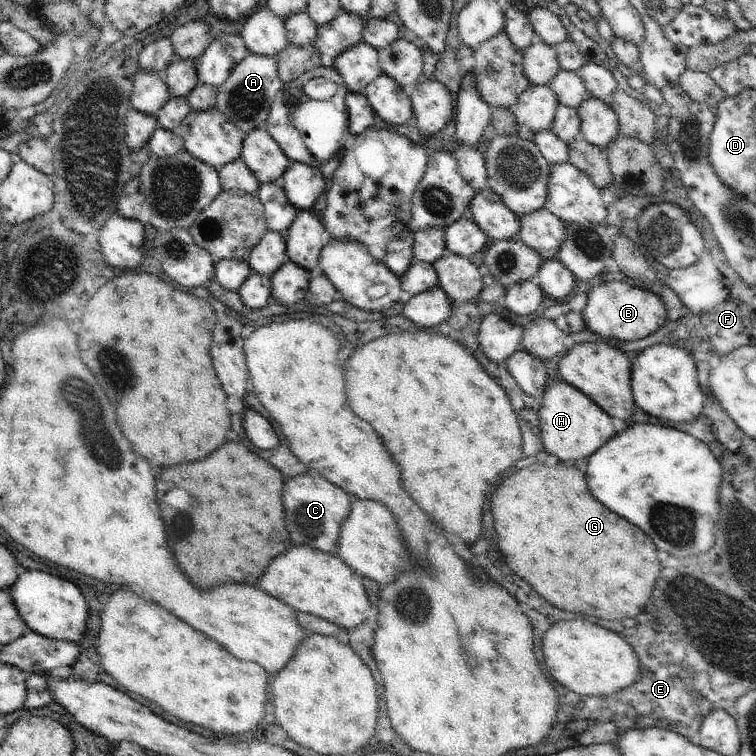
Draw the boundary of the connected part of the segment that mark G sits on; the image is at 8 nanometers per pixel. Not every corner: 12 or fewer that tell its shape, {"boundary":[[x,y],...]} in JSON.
{"boundary":[[575,464],[494,492],[508,568],[552,606],[644,610],[662,568]]}

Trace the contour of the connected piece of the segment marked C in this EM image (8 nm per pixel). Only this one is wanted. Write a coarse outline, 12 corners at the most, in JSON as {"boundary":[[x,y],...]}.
{"boundary":[[315,473],[288,480],[292,544],[335,554],[349,495]]}

